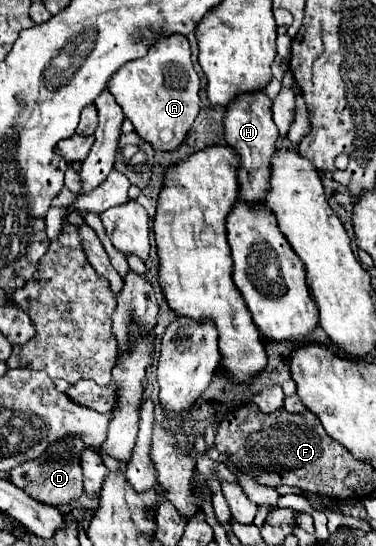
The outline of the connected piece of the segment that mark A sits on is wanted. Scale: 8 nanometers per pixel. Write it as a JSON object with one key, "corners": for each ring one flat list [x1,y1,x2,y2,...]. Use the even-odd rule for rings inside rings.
{"corners":[[170,34,168,38,156,40,150,48,148,54,140,60,132,60,124,64,110,80,108,80,108,90,116,98,118,106,124,110,124,116,134,124,134,130,150,142,158,150,176,150,186,132,190,130,192,122,196,120,200,112,200,76,196,74,192,60,190,60,190,44,184,34]]}

